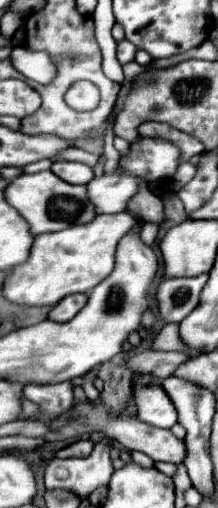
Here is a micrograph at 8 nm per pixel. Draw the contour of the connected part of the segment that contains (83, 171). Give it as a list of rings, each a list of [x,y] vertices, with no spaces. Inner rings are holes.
[[[53,162],[51,172],[71,184],[89,184],[93,180],[93,168],[81,162]]]

